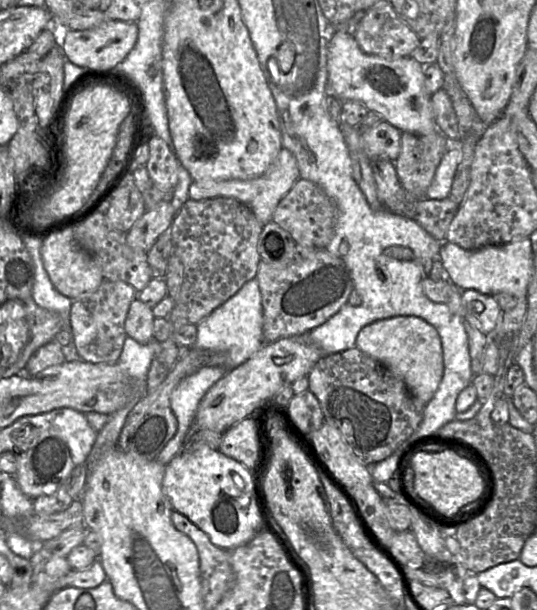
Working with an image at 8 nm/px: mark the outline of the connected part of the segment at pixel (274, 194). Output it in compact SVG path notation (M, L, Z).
M282 148L272 165L263 175L247 180L193 180L189 188L189 198L193 200L215 197L236 199L245 204L264 226L272 221L273 213L278 203L290 191L299 178L301 177L295 155L289 149Z

